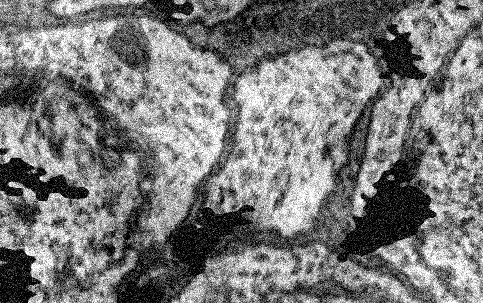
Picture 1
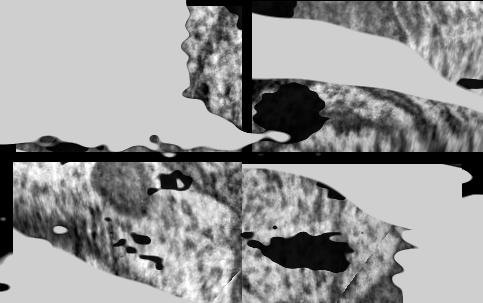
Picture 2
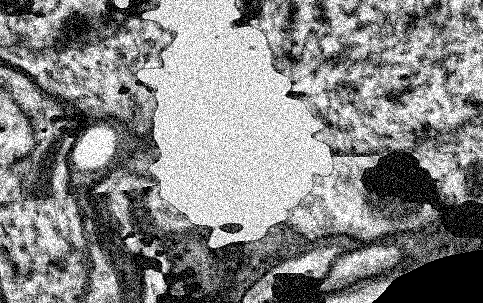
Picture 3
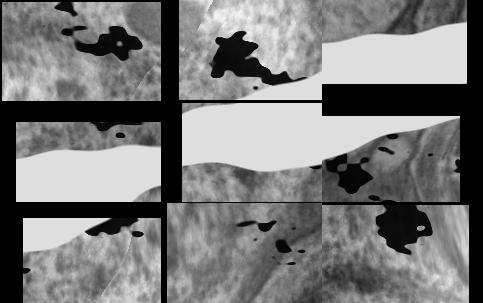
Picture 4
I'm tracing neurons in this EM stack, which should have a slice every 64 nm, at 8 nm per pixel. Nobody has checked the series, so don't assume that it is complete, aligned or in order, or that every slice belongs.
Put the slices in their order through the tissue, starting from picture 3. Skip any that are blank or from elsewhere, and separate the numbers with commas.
3, 4, 2, 1

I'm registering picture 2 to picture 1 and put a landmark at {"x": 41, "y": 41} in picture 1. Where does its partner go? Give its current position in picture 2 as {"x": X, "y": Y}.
{"x": 24, "y": 182}

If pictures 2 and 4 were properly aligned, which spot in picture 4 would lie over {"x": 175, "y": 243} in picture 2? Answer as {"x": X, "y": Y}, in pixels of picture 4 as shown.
{"x": 244, "y": 21}

